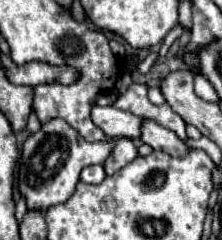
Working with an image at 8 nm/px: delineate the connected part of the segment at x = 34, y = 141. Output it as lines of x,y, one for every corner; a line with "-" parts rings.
53,119
41,125
37,133
31,133
27,137
21,151
17,181
21,195
25,195
27,199
27,207
45,211
51,205
65,203
75,193
81,169
91,163
103,163
105,157
109,157
109,153
113,151
113,141
115,139
89,143
71,125
67,125
61,119

